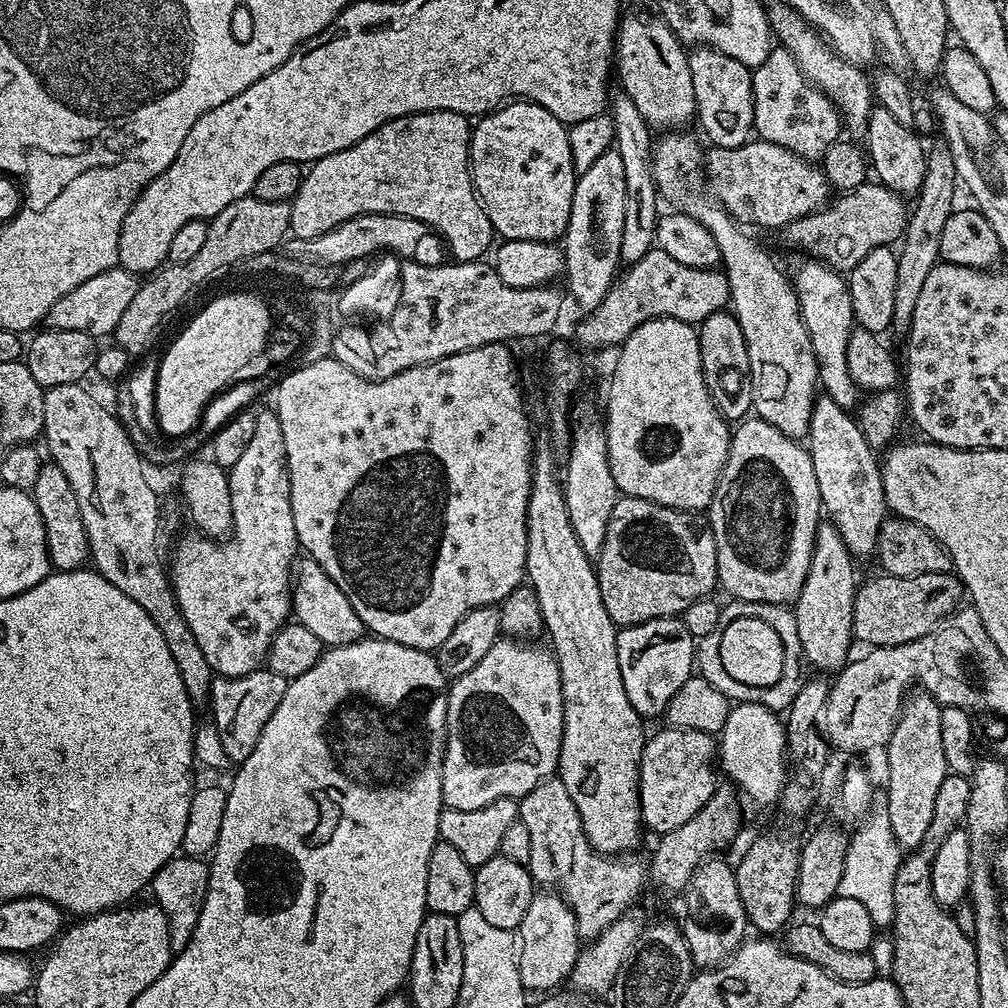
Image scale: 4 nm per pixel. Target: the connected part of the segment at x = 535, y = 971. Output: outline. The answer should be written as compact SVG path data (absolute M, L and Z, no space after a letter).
M540 890L533 895L526 918L522 918L518 929L518 963L520 981L529 993L548 994L572 974L576 958L582 949L582 937L572 907L560 897L560 893Z

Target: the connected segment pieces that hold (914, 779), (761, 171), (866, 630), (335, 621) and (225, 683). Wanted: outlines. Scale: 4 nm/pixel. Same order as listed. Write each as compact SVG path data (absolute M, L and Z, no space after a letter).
M927 692L911 693L901 705L900 718L885 747L888 788L884 811L890 818L897 844L915 850L928 836L938 788L946 778L948 763L943 753L941 705Z
M759 138L736 149L709 147L706 152L706 184L711 195L739 224L753 229L783 230L790 222L825 207L830 200L830 185L824 177L823 167Z
M947 571L917 576L893 576L879 574L873 580L859 585L854 598L852 634L864 646L889 648L906 642L914 642L930 634L941 620L961 607L962 585L955 575Z
M311 558L301 559L295 565L294 575L290 580L292 589L291 615L295 623L306 626L310 634L314 634L328 648L337 648L343 644L352 644L365 635L364 623L358 618L354 606L350 606L350 598L338 590L338 586Z
M261 666L245 676L213 679L210 720L218 730L218 738L222 738L226 758L233 765L240 765L246 758L250 758L250 754L254 754L254 746L258 746L258 738L262 738L262 726L266 726L266 722L270 722L270 714L278 710L278 702L282 702L282 694L286 694L288 682L282 678L282 674L274 674L267 666Z

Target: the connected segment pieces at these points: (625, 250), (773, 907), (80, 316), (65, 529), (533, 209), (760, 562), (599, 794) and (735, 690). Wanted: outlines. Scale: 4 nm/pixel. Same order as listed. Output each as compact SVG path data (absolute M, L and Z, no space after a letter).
M622 90L615 91L611 97L610 115L616 127L614 150L622 158L622 166L625 167L626 173L626 190L628 191L626 194L626 223L622 226L620 258L625 265L630 265L638 262L638 258L650 254L650 250L656 247L658 193L652 177L651 162L654 132L642 118L634 100Z
M780 828L777 832L764 832L745 850L740 864L735 865L738 894L748 915L748 923L753 929L760 931L757 933L779 933L793 919L792 908L797 907L796 883L801 847L801 841L796 841L788 828Z
M115 267L102 274L94 274L94 278L82 282L82 286L74 286L70 294L62 294L54 306L50 306L46 317L48 328L58 330L78 330L82 334L90 334L94 338L111 337L118 326L118 318L126 314L126 306L134 299L138 287L137 273L128 272L125 268Z
M51 462L41 463L38 470L38 482L34 482L30 495L32 501L38 506L38 514L42 514L44 529L48 531L46 542L48 543L49 565L57 572L75 572L76 569L85 567L90 560L88 539L86 538L86 530L82 526L82 518L78 510L78 502L74 498L74 490L70 486L70 478L66 478L66 474L62 474L58 465Z
M517 99L479 117L472 130L470 149L472 186L492 223L492 231L504 240L556 242L568 230L570 206L574 202L577 171L570 154L568 128L550 110Z
M745 418L735 425L728 441L728 457L724 468L720 472L720 480L716 484L716 493L712 496L712 503L706 512L706 520L714 534L716 543L716 575L719 587L729 592L729 597L745 600L755 604L795 605L796 599L802 594L802 586L806 582L806 574L810 570L810 558L816 541L816 527L822 523L822 505L818 478L814 478L814 462L812 453L803 443L797 442L791 436L784 436L782 430L770 426L770 422L759 418Z
M544 446L544 448L537 447L535 449L532 457L532 489L528 499L528 541L526 542L526 566L524 571L527 583L530 585L533 594L538 598L538 606L544 619L542 628L545 633L548 631L548 636L552 639L550 651L556 657L558 670L562 678L564 733L562 734L562 746L560 747L558 779L562 782L562 786L566 786L566 794L570 794L570 802L574 802L574 806L578 810L580 821L582 822L582 830L586 834L590 846L603 855L618 856L631 853L635 849L632 847L640 840L640 832L642 833L642 821L640 819L640 759L644 753L644 742L646 739L646 731L644 732L645 721L634 710L634 706L630 706L630 698L626 698L626 686L622 686L622 670L618 670L618 642L616 641L618 626L610 618L610 614L606 614L606 606L602 602L602 594L598 586L598 578L596 577L593 561L584 552L584 547L578 542L578 538L574 534L574 526L570 522L570 514L566 510L564 485L558 472L556 476L556 461L558 461L557 457L554 455L551 447Z
M740 614L734 616L724 630L720 630L720 638L716 644L716 664L722 666L728 675L728 692L733 697L740 696L744 688L756 688L756 692L748 692L742 697L743 703L761 704L773 710L786 710L794 702L801 681L785 678L774 683L778 674L786 674L790 658L794 658L794 636L782 636L780 630L768 628L760 616Z

